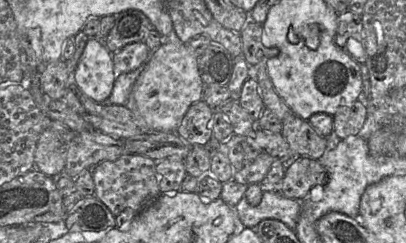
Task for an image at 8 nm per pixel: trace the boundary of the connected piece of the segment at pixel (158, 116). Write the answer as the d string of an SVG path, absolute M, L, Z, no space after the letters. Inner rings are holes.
M174 34L153 51L141 68L126 106L156 131L177 132L188 108L203 98L204 83L198 69L198 57Z

